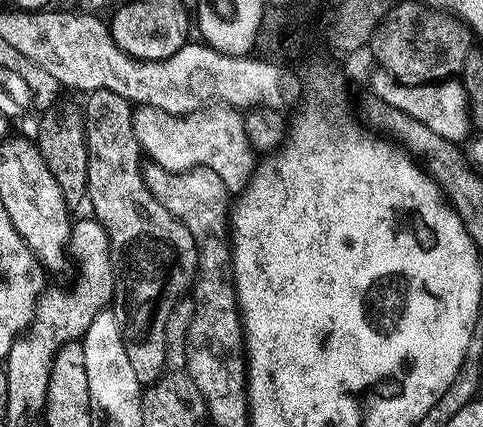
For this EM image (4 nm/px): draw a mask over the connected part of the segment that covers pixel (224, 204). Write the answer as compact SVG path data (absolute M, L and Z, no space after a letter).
M151 165L146 168L145 178L149 190L152 191L157 198L159 198L161 203L165 205L165 207L169 209L171 213L179 218L180 222L187 226L189 233L195 242L195 247L199 251L199 269L197 272L197 278L193 284L193 296L195 295L195 316L192 317L191 328L189 328L187 331L187 347L185 347L185 357L201 357L201 353L205 353L207 357L221 357L221 353L223 353L223 357L227 357L227 355L229 355L229 357L237 357L237 353L240 353L239 359L248 359L248 352L245 350L243 321L239 313L239 301L235 298L235 277L232 266L233 244L229 234L229 216L233 211L233 199L225 187L225 181L221 181L221 177L217 177L217 173L213 173L213 169L209 169L208 167L195 167L191 171L167 171L164 167L156 167Z

